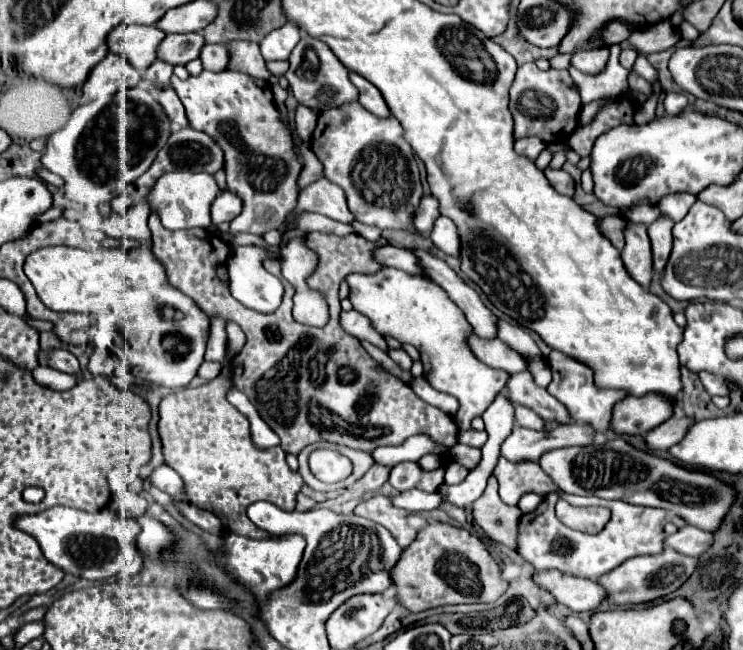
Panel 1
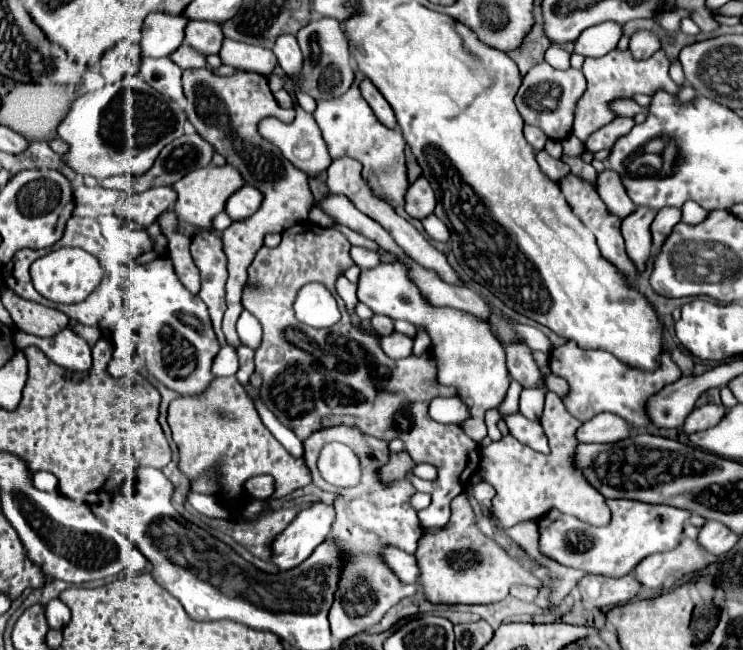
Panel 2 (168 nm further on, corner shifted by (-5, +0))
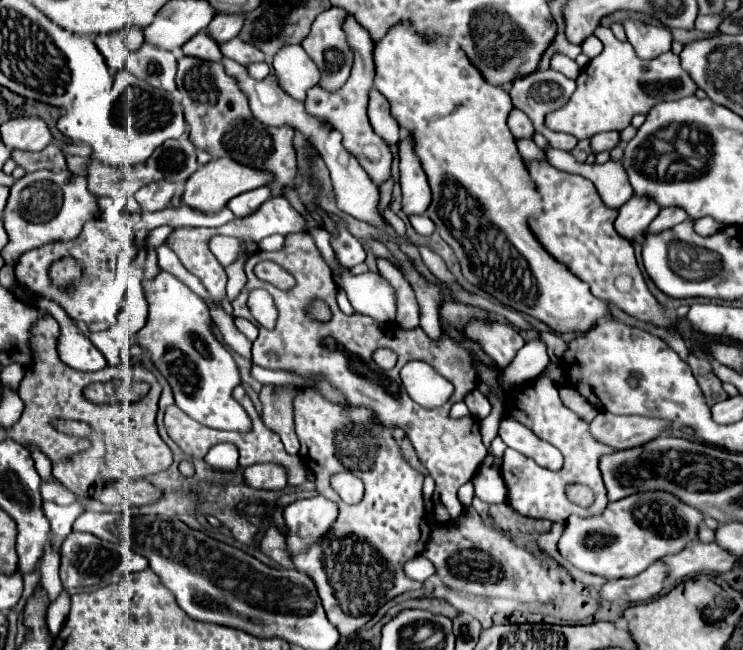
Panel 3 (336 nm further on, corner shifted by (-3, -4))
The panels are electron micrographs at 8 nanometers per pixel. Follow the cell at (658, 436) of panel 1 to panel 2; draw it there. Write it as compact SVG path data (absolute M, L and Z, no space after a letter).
M704 404L700 408L694 408L684 422L684 432L692 434L698 430L706 430L718 424L722 420L722 414L726 414L726 408L722 404Z

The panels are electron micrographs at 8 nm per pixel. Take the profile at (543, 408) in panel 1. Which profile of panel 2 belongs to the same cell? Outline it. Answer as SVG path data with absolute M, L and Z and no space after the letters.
M510 342L504 346L504 350L506 350L506 364L510 376L518 380L524 388L534 388L540 378L540 370L534 364L532 350L520 342Z

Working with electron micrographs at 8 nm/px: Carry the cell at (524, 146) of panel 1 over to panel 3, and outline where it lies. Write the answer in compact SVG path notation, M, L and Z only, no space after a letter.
M512 110L512 114L508 116L508 126L510 126L510 132L514 134L514 138L532 138L534 136L534 126L532 122L528 120L528 116L524 116L524 112L520 110Z

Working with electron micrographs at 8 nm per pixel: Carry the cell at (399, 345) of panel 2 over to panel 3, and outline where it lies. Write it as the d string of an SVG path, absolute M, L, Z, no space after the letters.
M378 348L374 352L374 362L380 368L394 368L396 366L396 352L394 350L388 350L388 348Z

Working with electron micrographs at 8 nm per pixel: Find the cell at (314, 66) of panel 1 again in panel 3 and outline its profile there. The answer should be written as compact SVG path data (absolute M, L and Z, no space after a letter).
M334 6L330 10L322 12L314 20L310 34L302 42L302 48L306 50L306 54L310 54L310 58L316 62L316 66L322 72L322 78L320 78L318 86L322 90L328 90L328 92L340 90L346 84L346 80L350 76L350 68L352 68L352 52L346 44L346 36L344 36L344 30L342 30L342 18L344 16L346 16L346 10L334 8Z

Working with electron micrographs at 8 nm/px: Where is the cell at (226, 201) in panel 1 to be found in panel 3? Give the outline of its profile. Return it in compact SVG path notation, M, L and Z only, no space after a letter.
M262 186L262 188L256 188L252 192L232 198L228 202L228 208L234 212L236 218L244 218L244 216L250 216L252 212L256 212L268 198L270 198L270 192L266 186Z

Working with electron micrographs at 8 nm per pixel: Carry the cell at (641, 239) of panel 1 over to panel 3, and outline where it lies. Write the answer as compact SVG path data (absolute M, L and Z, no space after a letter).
M632 196L620 208L614 228L628 242L642 242L646 236L644 232L648 230L650 222L656 218L658 212L660 212L660 206L652 204L652 200L636 200L636 196Z

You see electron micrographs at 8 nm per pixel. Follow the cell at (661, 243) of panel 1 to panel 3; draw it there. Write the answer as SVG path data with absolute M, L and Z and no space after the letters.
M662 208L660 214L650 222L648 232L660 234L662 230L668 230L668 228L672 228L684 220L686 220L686 212L682 208Z

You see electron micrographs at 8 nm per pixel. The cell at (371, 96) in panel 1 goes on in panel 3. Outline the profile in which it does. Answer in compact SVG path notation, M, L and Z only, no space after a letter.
M376 88L368 92L368 118L374 132L380 134L388 144L396 144L400 140L400 128L388 112L388 100L384 100Z

